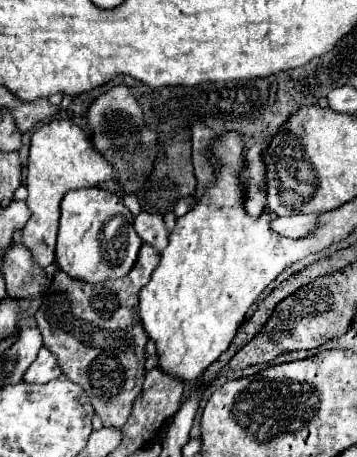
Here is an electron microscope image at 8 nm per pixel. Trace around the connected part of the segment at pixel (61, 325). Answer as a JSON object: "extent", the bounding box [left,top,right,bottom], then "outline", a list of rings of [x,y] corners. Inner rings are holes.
{"extent":[36,245,160,429],"outline":[[[142,245],[140,255],[138,255],[138,263],[134,265],[134,271],[130,271],[130,275],[122,277],[122,279],[114,279],[110,283],[78,283],[74,281],[70,289],[60,291],[60,287],[64,287],[64,277],[66,273],[56,273],[56,287],[50,287],[44,295],[42,307],[36,313],[36,321],[38,321],[38,329],[44,337],[44,345],[50,347],[50,351],[54,351],[54,355],[58,357],[58,365],[62,367],[64,375],[78,383],[80,387],[84,387],[84,391],[88,393],[94,411],[100,415],[104,427],[114,427],[114,429],[122,429],[126,419],[130,417],[130,407],[132,401],[136,399],[138,391],[142,389],[142,379],[144,379],[144,345],[148,341],[146,331],[142,331],[142,323],[138,319],[138,293],[140,289],[150,281],[152,271],[158,267],[160,263],[160,255],[158,251],[154,251],[154,247],[150,245]]]}

